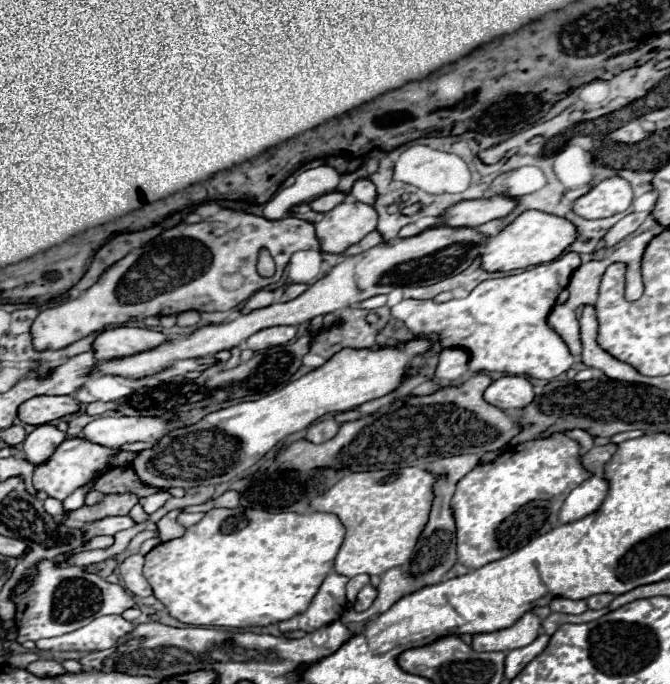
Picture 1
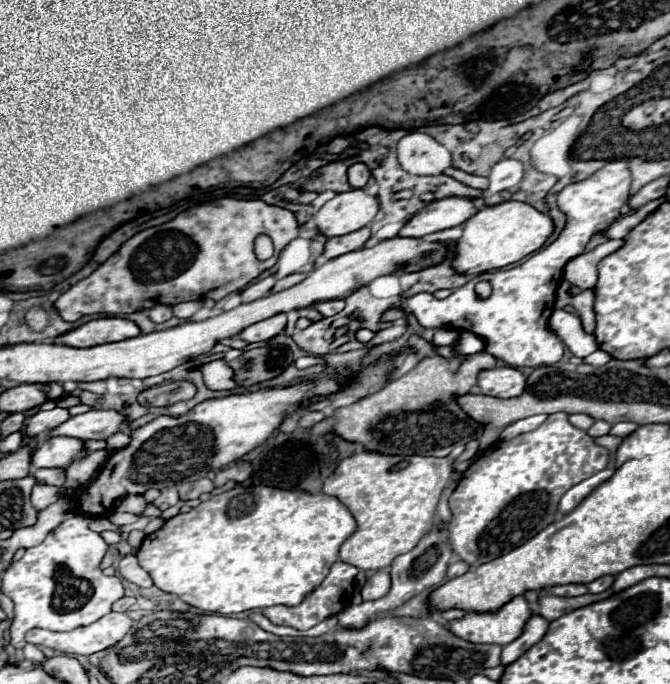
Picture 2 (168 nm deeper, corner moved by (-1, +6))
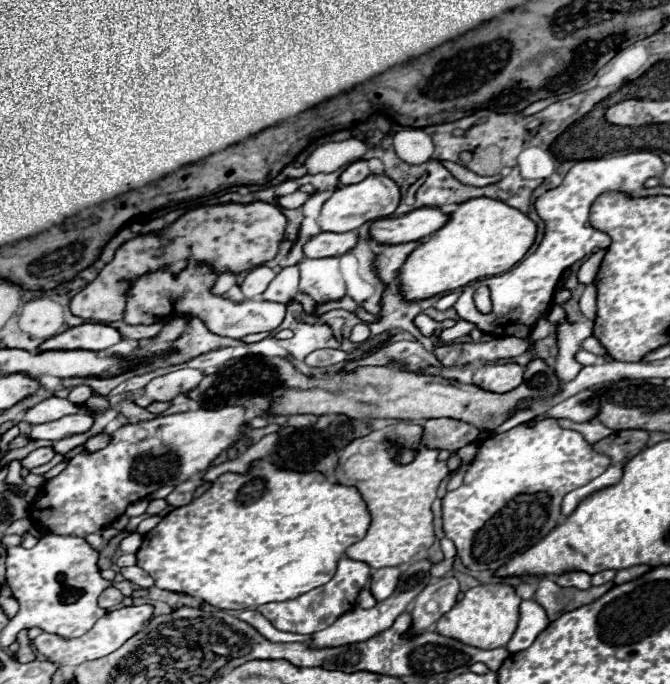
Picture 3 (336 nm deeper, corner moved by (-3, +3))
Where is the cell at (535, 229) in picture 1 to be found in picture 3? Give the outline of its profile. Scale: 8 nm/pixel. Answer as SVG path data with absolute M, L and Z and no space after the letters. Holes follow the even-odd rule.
M478 197L464 201L450 221L430 237L424 237L416 251L406 259L400 269L402 295L418 301L464 287L472 281L480 281L490 275L512 269L536 241L536 223L522 211L506 205L504 201Z

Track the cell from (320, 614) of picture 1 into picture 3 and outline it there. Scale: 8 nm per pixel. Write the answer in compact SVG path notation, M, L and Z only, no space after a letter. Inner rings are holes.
M342 557L338 561L338 569L334 573L334 577L318 587L312 589L292 601L282 601L282 603L266 603L262 607L258 607L258 611L280 631L292 631L292 633L316 633L328 625L332 625L340 615L344 615L346 611L350 611L356 605L356 597L360 593L360 589L366 585L370 577L370 567L362 561L354 561L348 557Z

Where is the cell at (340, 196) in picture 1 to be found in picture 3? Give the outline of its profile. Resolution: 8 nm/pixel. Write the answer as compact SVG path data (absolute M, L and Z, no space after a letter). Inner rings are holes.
M296 191L296 193L292 193L292 195L278 197L278 205L284 207L284 209L300 209L300 207L306 203L308 197L310 197L310 193L306 193L306 191Z

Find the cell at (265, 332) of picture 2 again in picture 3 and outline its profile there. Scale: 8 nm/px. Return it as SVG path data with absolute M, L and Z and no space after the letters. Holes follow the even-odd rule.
M190 261L190 265L174 279L168 271L158 271L146 277L140 277L132 283L128 291L128 305L124 313L124 321L130 325L144 325L144 323L166 323L172 317L182 317L182 315L192 315L200 317L206 327L222 337L232 337L232 339L242 339L250 333L272 333L280 327L286 315L286 305L284 303L270 303L270 301L242 301L242 303L232 303L224 297L214 297L210 295L210 287L216 281L216 273L212 273L206 265L198 265Z

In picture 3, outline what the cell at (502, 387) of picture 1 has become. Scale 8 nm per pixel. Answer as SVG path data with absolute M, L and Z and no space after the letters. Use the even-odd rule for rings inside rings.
M486 363L474 373L474 385L492 393L508 393L522 383L522 373L524 369L516 363Z

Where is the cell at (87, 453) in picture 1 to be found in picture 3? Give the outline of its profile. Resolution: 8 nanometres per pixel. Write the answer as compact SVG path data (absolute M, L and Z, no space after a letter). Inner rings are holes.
M42 447L42 449L32 451L26 459L22 459L22 465L24 465L26 469L34 469L34 467L40 467L40 465L48 463L54 455L56 455L56 451L54 451L52 447Z

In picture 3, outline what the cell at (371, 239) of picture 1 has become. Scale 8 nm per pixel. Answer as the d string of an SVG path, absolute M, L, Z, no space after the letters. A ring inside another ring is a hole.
M320 233L304 245L304 255L310 259L340 257L358 245L358 233Z

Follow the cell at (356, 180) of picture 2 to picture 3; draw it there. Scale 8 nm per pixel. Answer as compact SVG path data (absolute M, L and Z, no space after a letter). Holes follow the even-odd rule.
M364 159L354 161L354 163L350 163L350 165L342 171L342 175L340 175L340 185L354 185L354 183L360 183L360 181L364 181L368 175L370 175L368 163L366 163Z

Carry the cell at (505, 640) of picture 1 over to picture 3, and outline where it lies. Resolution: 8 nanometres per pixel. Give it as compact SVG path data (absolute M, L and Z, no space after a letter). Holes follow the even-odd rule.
M496 583L496 585L478 585L474 589L468 589L458 601L438 623L436 631L444 637L458 639L466 645L480 647L480 649L496 649L496 647L506 647L506 643L512 639L516 625L518 625L518 615L520 615L520 603L522 599L514 593L510 585Z

